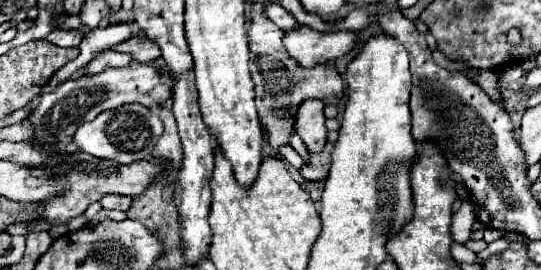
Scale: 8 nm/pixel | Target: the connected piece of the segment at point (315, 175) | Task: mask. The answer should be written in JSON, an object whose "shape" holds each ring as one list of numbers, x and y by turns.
{"shape":[[328,143,322,153,318,155,310,153,310,163,306,163,304,169,300,171,306,181,324,181,328,177,330,163,332,163,332,157,330,157,332,149,334,149,334,143]]}

